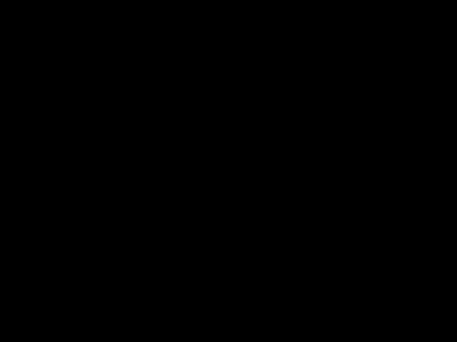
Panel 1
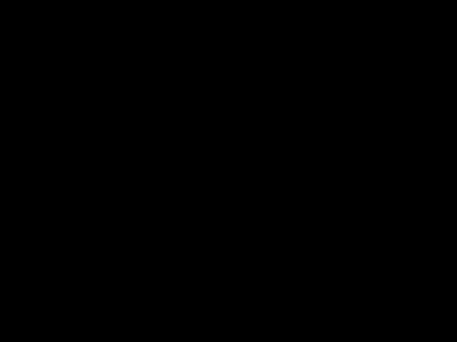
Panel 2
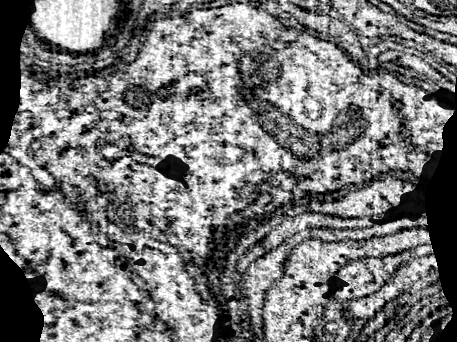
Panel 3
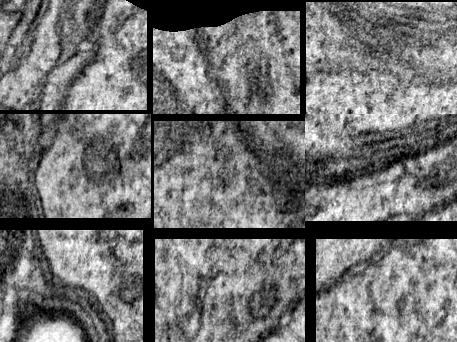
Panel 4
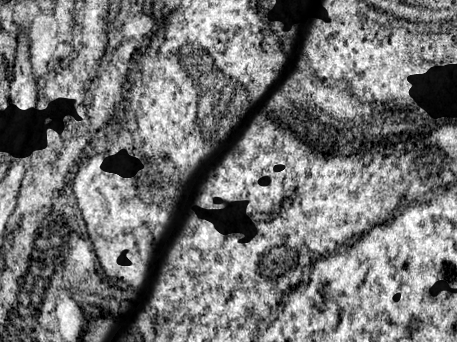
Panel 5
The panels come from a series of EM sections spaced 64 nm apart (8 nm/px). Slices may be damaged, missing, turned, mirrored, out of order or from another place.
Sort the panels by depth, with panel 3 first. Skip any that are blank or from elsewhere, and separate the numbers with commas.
3, 4, 5

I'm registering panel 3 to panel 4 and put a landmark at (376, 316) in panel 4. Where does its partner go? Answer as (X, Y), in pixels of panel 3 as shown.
(101, 322)

